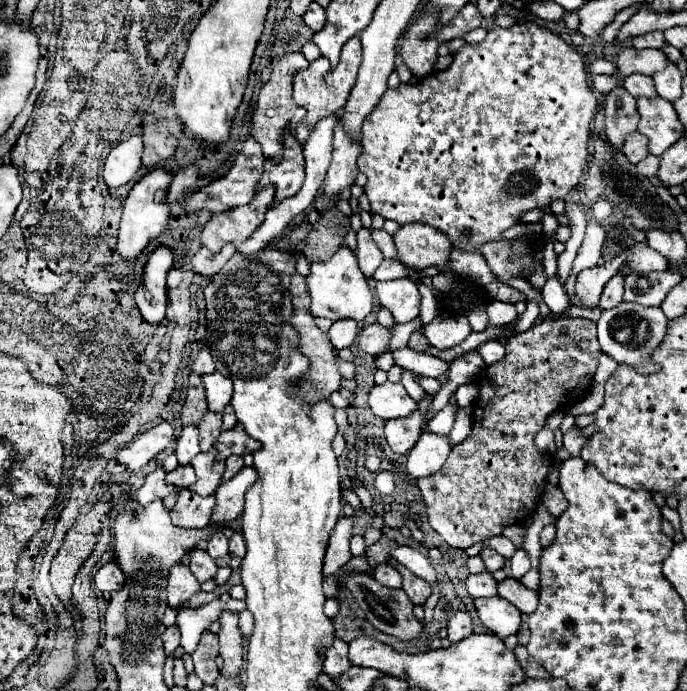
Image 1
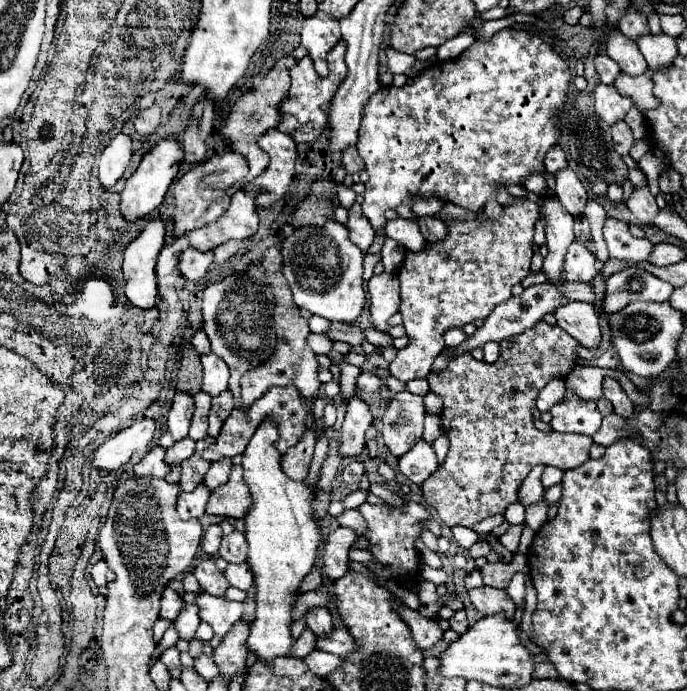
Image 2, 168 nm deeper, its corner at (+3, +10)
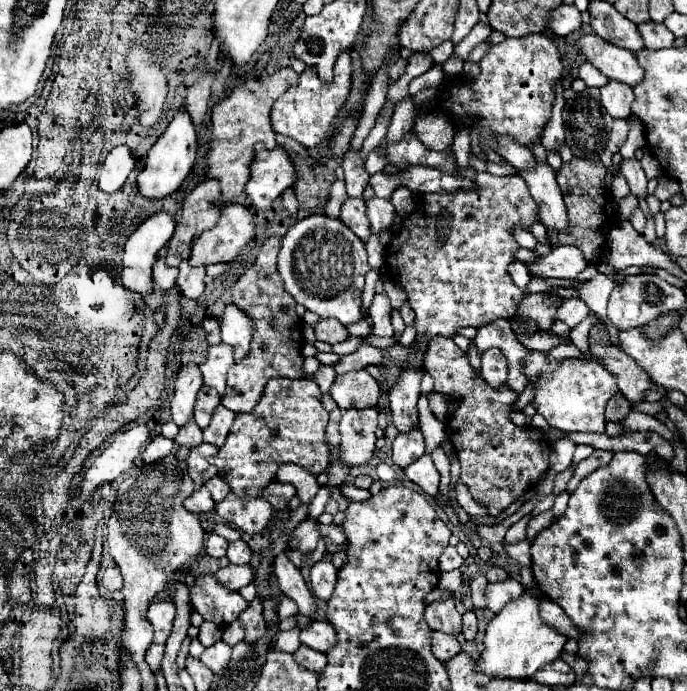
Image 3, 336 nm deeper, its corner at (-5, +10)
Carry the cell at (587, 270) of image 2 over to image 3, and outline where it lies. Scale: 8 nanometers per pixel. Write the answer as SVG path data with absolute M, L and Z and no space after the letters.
M557 246L531 266L531 274L537 278L577 278L587 266L589 262L579 248Z

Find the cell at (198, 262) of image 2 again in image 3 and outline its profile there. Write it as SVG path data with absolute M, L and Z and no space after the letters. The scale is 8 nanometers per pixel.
M183 260L179 264L177 286L187 298L197 300L205 290L205 266L191 266L189 260Z

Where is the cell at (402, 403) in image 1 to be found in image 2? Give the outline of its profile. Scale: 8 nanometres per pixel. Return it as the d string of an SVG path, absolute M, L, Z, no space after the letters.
M361 372L355 386L357 386L357 390L363 390L363 392L379 392L381 390L381 380L375 374Z

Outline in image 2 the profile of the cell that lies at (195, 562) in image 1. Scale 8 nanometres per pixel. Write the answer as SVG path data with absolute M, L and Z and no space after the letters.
M203 560L195 566L193 570L195 578L199 580L201 584L201 590L203 592L209 592L211 596L225 596L227 588L231 586L225 578L225 574L215 566L213 560Z

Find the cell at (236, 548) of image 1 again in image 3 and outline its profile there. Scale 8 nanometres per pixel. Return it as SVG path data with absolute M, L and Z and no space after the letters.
M239 538L235 542L229 542L227 558L229 558L231 564L249 564L251 556L253 556L253 550L249 548L249 544L245 540Z

